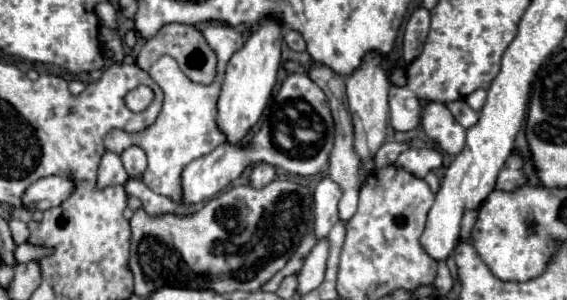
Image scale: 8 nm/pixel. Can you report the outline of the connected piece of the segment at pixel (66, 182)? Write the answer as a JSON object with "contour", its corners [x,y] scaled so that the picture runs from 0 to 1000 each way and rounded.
{"contour":[[[83,587],[48,627],[41,653],[41,680],[44,693],[76,707],[93,687],[104,687],[111,667],[118,667],[118,653],[125,653],[129,633],[132,633],[132,613],[125,593]]]}

